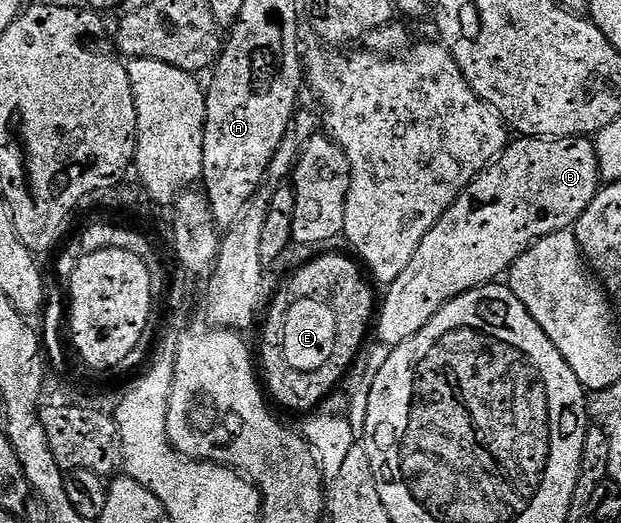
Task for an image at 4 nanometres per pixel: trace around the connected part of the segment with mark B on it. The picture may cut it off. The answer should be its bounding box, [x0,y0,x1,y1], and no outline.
[373,135,601,348]

